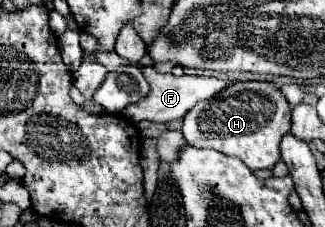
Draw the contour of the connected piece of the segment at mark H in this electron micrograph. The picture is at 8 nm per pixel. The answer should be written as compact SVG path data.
M270 81L232 83L216 99L196 103L186 115L182 133L188 145L214 149L228 157L242 159L246 167L272 169L280 161L280 139L290 131L292 107L282 91Z

